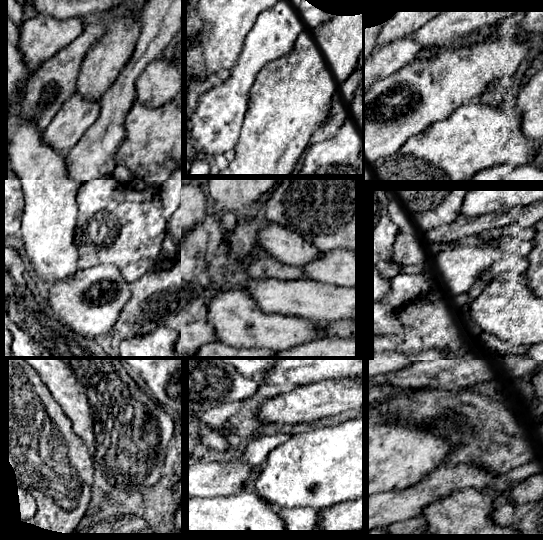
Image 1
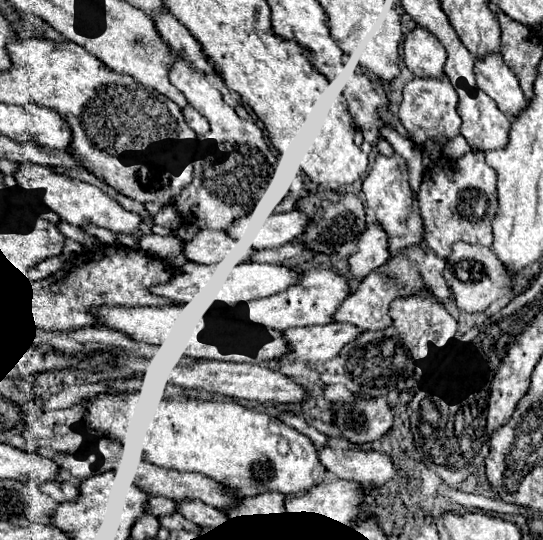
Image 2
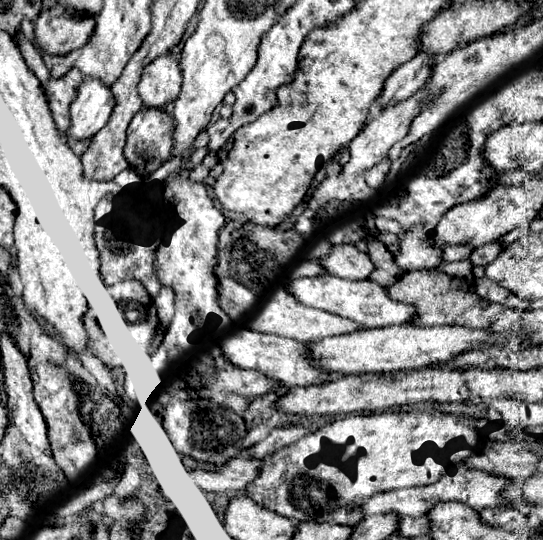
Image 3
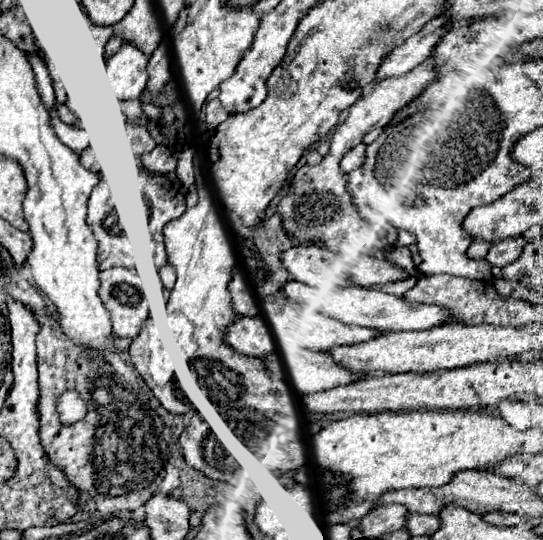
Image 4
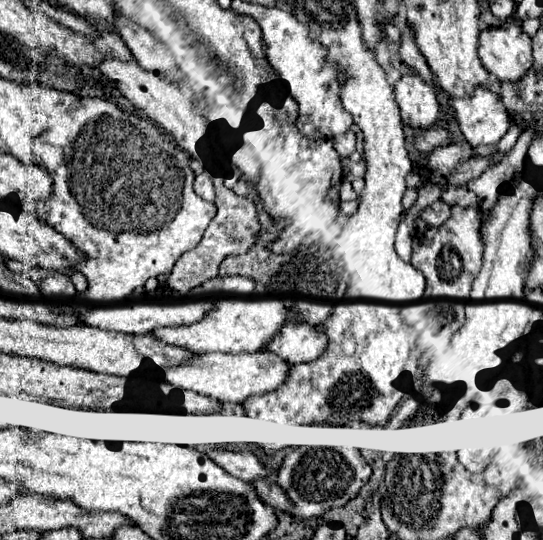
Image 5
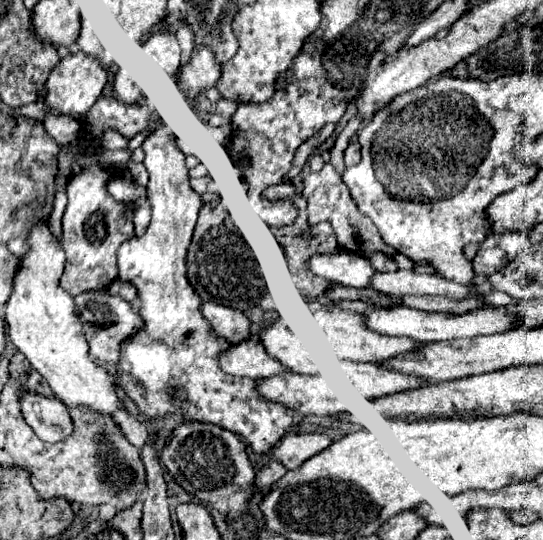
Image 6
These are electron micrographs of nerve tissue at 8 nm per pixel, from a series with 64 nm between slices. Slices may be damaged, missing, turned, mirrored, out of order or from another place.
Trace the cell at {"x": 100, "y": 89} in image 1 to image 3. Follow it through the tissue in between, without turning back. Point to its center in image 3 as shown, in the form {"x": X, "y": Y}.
{"x": 124, "y": 25}

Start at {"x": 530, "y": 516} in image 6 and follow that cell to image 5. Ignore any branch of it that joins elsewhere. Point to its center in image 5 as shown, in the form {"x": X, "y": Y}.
{"x": 26, "y": 538}

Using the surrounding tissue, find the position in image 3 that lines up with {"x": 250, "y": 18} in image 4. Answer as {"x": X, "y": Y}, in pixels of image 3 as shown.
{"x": 257, "y": 24}

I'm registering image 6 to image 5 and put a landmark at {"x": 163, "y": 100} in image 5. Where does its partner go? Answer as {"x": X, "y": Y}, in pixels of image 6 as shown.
{"x": 396, "y": 79}

